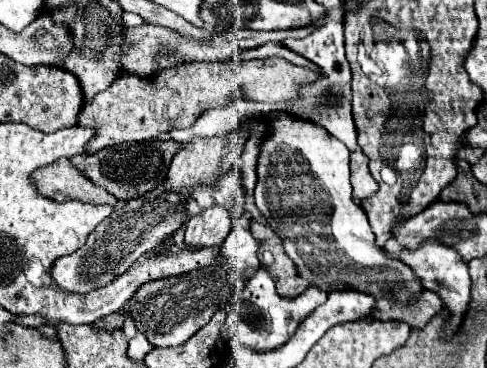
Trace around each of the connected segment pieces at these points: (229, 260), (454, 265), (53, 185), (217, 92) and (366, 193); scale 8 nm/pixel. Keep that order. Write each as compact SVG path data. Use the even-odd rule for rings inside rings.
M235 225L219 249L223 257L219 257L213 265L143 285L131 299L131 305L127 307L137 329L143 331L155 347L183 345L205 323L209 323L213 313L221 307L221 301L229 303L229 299L231 299L229 289L237 289L237 291L243 289L249 275L255 273L255 269L259 267L257 249L259 249L259 243L253 239L249 229ZM233 257L247 257L247 273L239 273L235 269Z
M435 243L429 245L421 245L417 251L409 251L409 249L403 249L403 251L387 251L389 257L397 257L399 261L403 263L409 263L409 267L417 273L417 277L421 277L421 281L425 281L425 289L431 289L433 293L437 293L443 301L443 307L449 311L445 321L443 321L443 327L441 327L441 339L453 339L459 331L461 331L461 325L465 321L465 315L467 315L467 309L469 309L469 303L471 303L471 277L469 277L469 269L467 269L467 263L461 261L461 257L457 257L457 251L455 249L449 249L447 245L441 245L441 243Z
M65 157L55 161L53 165L37 169L33 173L33 181L37 183L37 189L43 195L59 203L67 199L79 199L83 203L95 203L95 205L105 205L105 203L117 205L117 199L111 197L107 189L97 187L89 179L85 179L79 173L79 169Z
M267 57L267 59L253 59L253 61L223 61L223 63L185 63L177 69L171 69L165 73L165 77L151 77L149 81L139 77L117 77L109 89L97 93L91 101L85 103L77 117L77 125L95 129L95 135L85 145L85 153L95 153L107 145L119 145L119 143L131 143L131 141L147 141L155 139L161 133L167 133L171 129L187 129L191 127L207 109L223 107L229 99L235 99L235 93L241 89L245 91L247 99L251 101L265 101L265 103L277 103L277 101L293 101L299 99L299 89L305 85L311 85L319 79L319 73L297 67L281 57Z
M359 149L351 153L351 185L353 185L353 199L357 203L373 197L379 189L379 183L373 179L369 171L369 159Z

